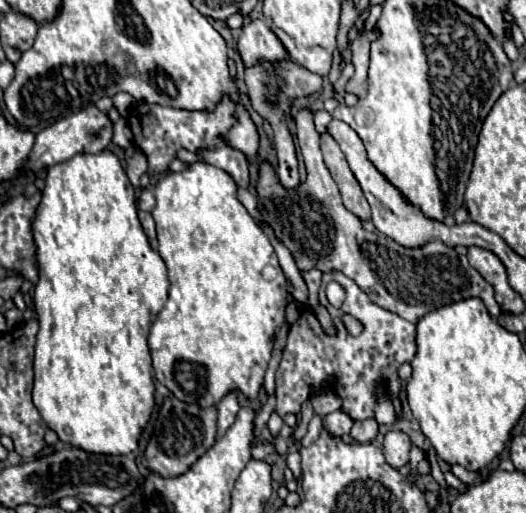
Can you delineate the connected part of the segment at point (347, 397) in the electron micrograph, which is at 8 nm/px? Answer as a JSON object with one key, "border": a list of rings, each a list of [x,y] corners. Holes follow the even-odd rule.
{"border":[[[328,273],[328,283],[330,281],[338,281],[346,291],[346,299],[340,309],[332,307],[326,301],[326,307],[336,327],[336,335],[326,335],[322,339],[322,345],[312,345],[312,313],[306,313],[306,311],[302,311],[300,317],[290,325],[288,343],[284,347],[282,361],[276,371],[276,413],[280,417],[288,413],[298,415],[302,403],[312,393],[324,387],[332,387],[332,391],[340,395],[342,399],[340,409],[346,415],[350,415],[354,421],[372,419],[374,407],[378,401],[376,391],[382,387],[384,397],[392,401],[398,417],[402,417],[398,367],[402,363],[410,363],[416,355],[416,327],[410,321],[398,317],[396,313],[390,313],[374,305],[370,297],[344,273]],[[342,313],[354,315],[364,325],[362,335],[358,337],[348,335],[344,323],[340,321]]]}

